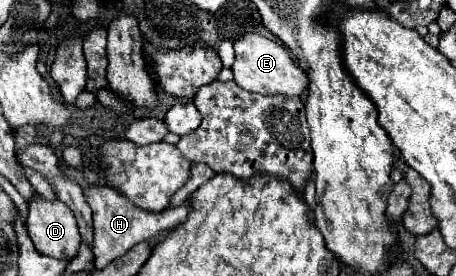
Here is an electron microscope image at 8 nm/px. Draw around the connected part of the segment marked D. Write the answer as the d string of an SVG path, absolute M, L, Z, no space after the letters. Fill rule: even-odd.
M34 193L28 201L26 227L40 253L68 259L78 253L80 231L76 227L76 219L66 203L60 203L60 199L46 201L42 195Z

